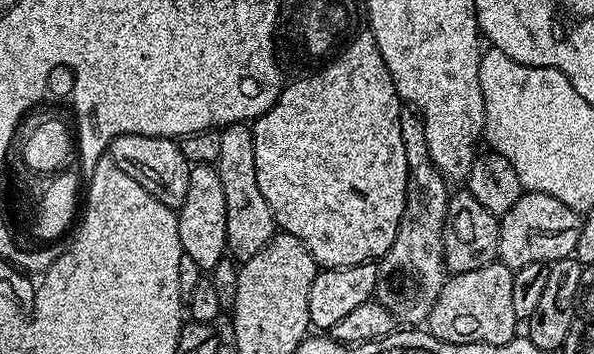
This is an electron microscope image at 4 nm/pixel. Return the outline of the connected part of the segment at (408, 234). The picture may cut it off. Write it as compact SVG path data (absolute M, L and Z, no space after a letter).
M411 109L399 112L401 141L405 141L407 162L407 192L405 209L397 225L397 237L393 245L378 260L377 285L374 302L381 304L400 324L426 324L433 305L441 293L449 272L443 263L443 226L449 198L448 180L433 165L429 157L429 141L425 141L425 125L418 114Z

